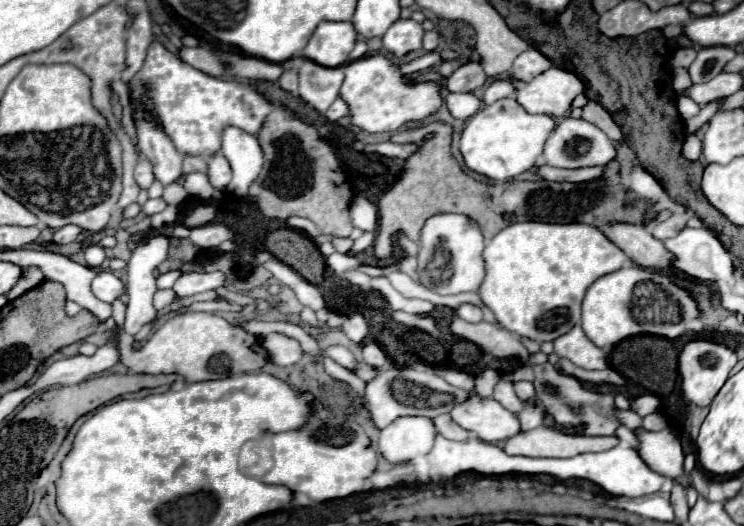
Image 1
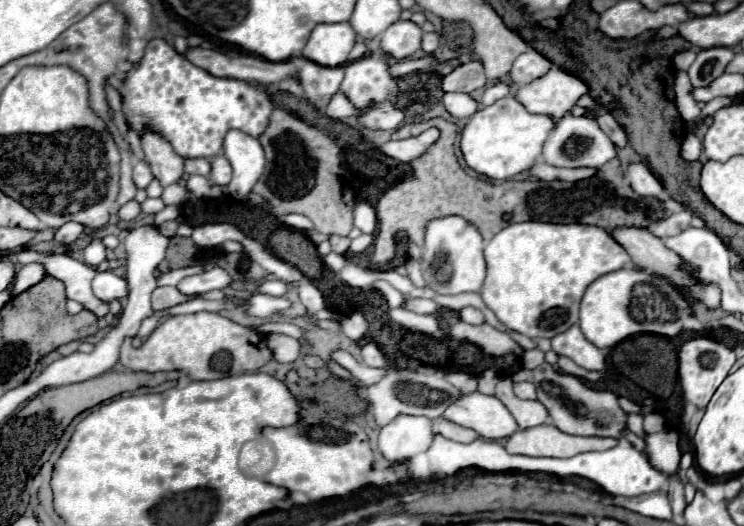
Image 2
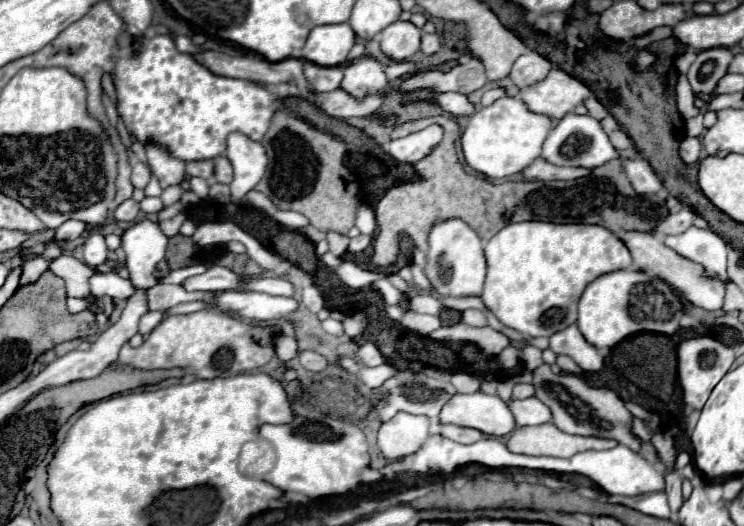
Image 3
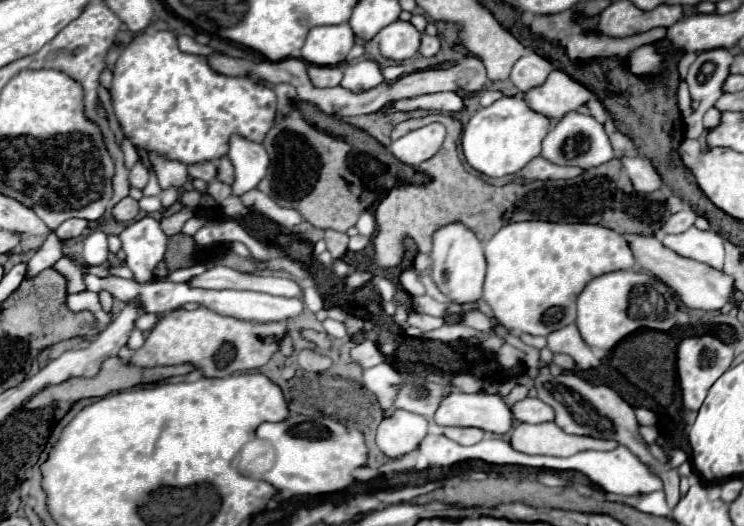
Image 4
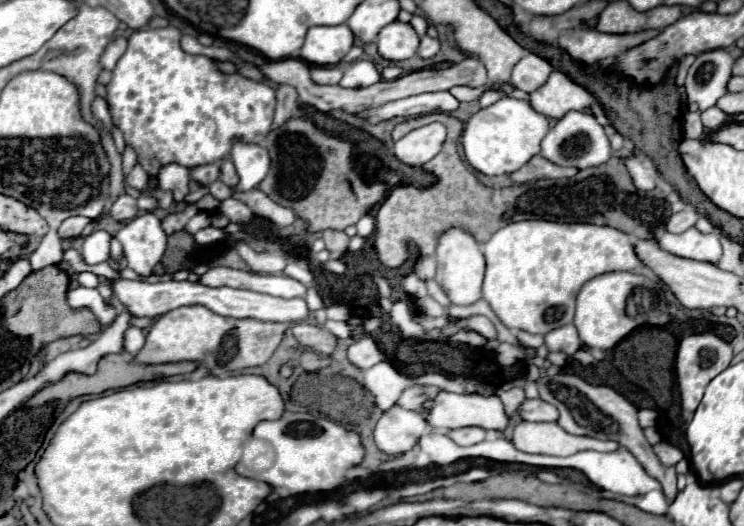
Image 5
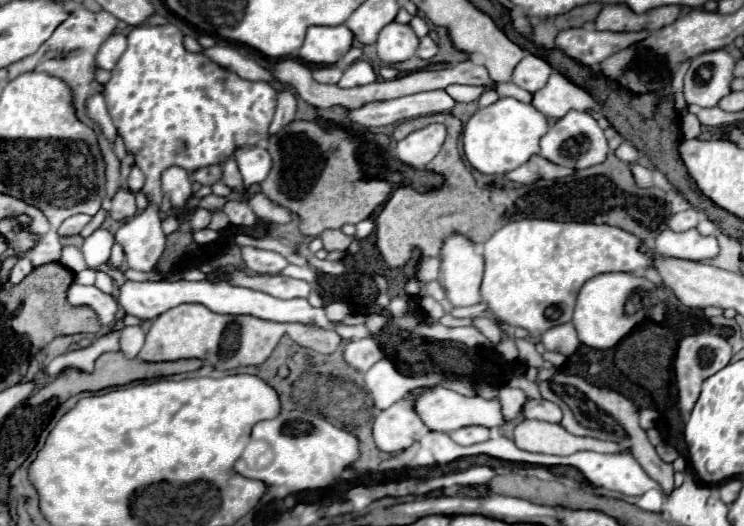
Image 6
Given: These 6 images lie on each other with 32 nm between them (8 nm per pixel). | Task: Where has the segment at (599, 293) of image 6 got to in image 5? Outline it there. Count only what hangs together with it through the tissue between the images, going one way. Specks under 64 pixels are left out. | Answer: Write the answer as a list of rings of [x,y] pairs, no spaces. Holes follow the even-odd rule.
[[[608,272],[608,274],[596,276],[596,278],[592,278],[590,282],[584,284],[584,288],[580,290],[580,294],[576,298],[574,326],[578,328],[578,334],[580,334],[580,338],[584,340],[586,346],[610,350],[624,336],[628,336],[634,328],[644,324],[644,320],[626,316],[626,300],[628,300],[630,292],[638,286],[650,288],[650,280],[646,276],[640,276],[640,274],[634,274],[634,272]]]

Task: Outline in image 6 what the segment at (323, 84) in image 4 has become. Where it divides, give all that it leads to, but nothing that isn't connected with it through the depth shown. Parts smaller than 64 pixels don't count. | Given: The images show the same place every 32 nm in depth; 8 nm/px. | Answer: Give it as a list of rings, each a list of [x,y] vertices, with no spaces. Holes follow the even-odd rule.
[[[314,66],[312,78],[320,84],[338,84],[342,70],[338,66]]]

